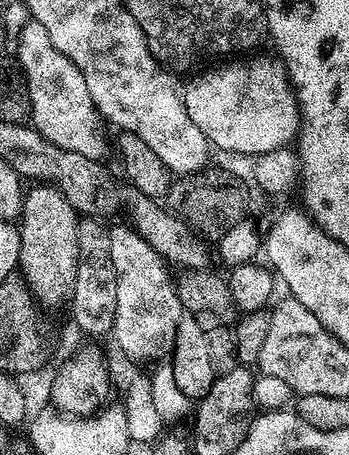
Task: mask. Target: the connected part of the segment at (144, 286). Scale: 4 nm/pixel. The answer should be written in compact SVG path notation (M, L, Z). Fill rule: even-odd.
M131 225L110 228L109 253L113 253L113 269L117 269L117 317L113 340L131 359L164 356L174 348L179 320L185 314L180 292L167 272L168 264Z

